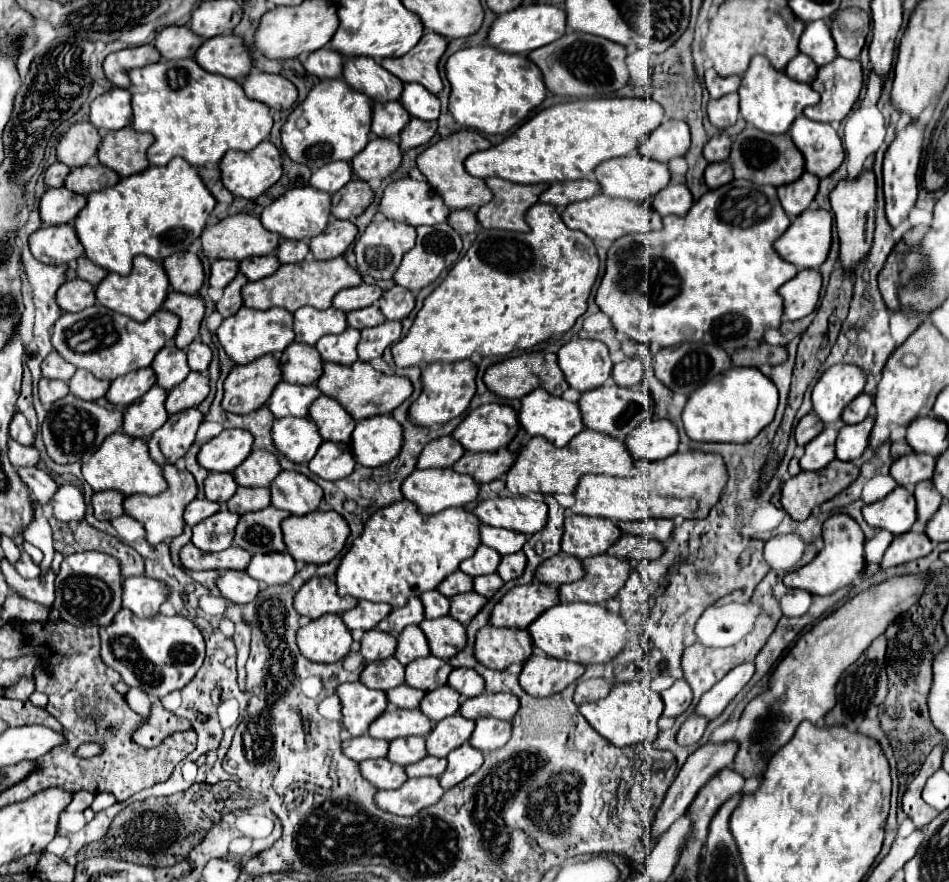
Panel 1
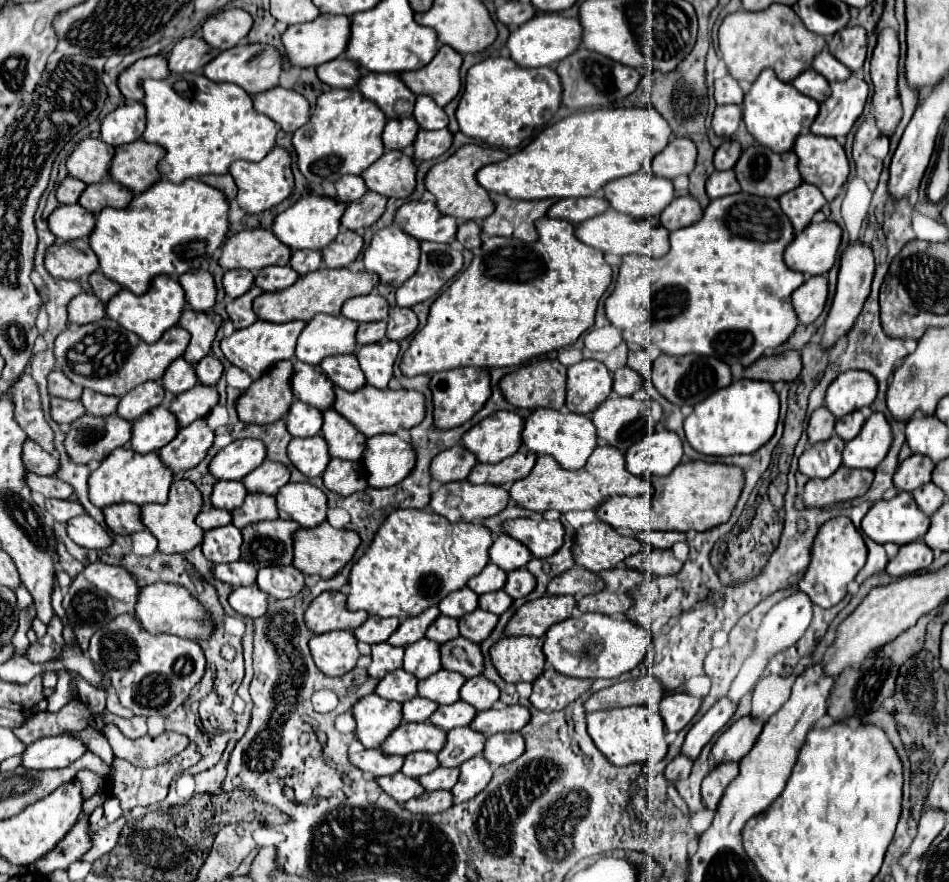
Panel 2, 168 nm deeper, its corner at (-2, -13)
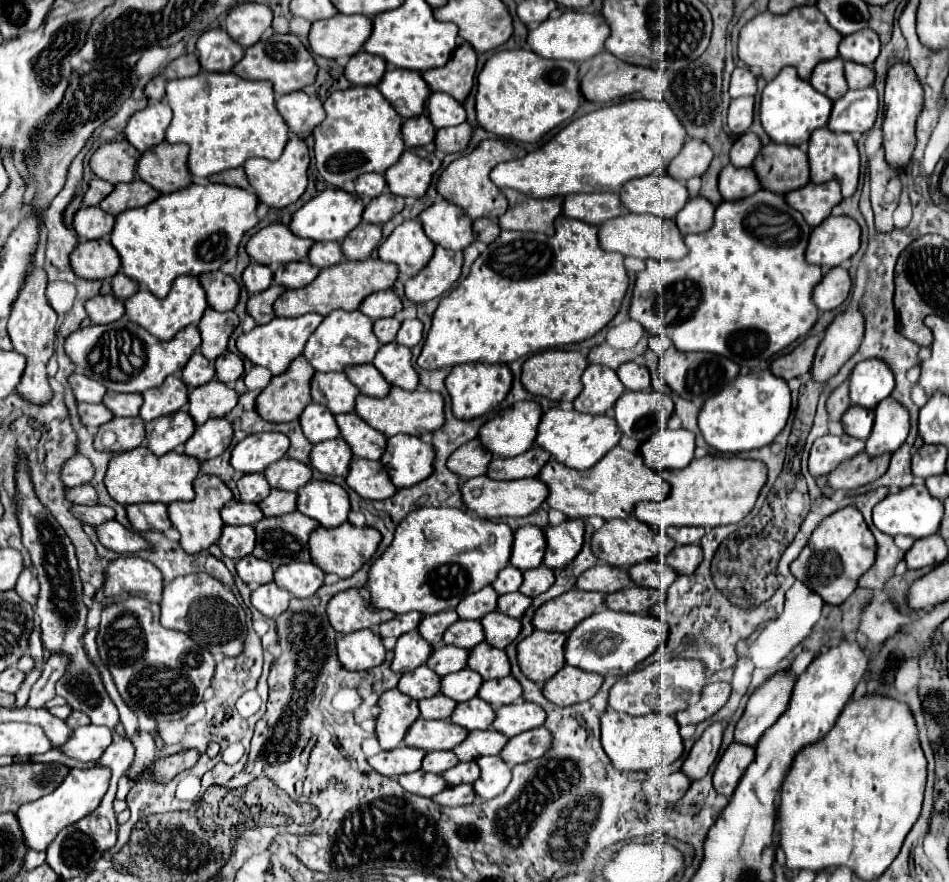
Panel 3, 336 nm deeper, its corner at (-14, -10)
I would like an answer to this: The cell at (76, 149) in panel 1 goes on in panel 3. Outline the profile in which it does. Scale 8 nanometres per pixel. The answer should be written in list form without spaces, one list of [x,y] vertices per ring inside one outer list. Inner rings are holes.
[[[110,141],[100,145],[90,157],[90,169],[96,177],[112,185],[132,181],[140,151],[128,141]]]

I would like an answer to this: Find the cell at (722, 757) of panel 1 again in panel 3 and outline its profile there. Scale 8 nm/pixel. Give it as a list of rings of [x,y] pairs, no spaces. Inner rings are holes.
[[[778,673],[776,677],[760,685],[752,693],[744,715],[736,723],[734,741],[754,747],[756,741],[762,737],[762,733],[770,729],[778,721],[778,717],[786,711],[792,687],[794,677],[790,677],[788,673]]]

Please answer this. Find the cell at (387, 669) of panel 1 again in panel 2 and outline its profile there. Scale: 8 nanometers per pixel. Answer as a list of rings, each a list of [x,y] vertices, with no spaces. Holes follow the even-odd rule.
[[[402,668],[394,670],[380,680],[376,694],[386,698],[386,700],[406,702],[406,700],[418,696],[418,678],[414,674],[408,674]]]

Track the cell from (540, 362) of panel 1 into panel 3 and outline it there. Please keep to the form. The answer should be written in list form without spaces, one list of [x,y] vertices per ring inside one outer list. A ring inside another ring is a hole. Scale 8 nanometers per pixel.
[[[562,349],[542,351],[542,353],[536,353],[536,355],[532,355],[524,361],[524,365],[522,365],[522,385],[528,393],[532,393],[536,397],[546,397],[546,399],[568,405],[582,391],[580,377],[582,377],[586,367],[588,367],[588,361],[578,351],[562,351]]]

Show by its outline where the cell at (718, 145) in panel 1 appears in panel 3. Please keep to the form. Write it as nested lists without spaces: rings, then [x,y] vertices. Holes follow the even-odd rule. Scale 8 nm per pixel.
[[[750,131],[744,133],[744,135],[740,135],[740,137],[734,141],[732,149],[730,149],[730,163],[736,165],[736,167],[750,167],[752,161],[756,159],[760,147],[762,147],[762,145],[760,145],[758,135],[754,135],[754,133],[750,133]]]

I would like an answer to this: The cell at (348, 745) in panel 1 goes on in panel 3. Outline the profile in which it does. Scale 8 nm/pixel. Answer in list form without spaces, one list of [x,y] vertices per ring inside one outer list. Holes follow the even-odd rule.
[[[396,747],[390,751],[380,751],[376,757],[368,757],[368,763],[386,777],[398,777],[402,773],[412,773],[420,769],[420,763],[424,759],[422,749],[410,749],[410,747]]]

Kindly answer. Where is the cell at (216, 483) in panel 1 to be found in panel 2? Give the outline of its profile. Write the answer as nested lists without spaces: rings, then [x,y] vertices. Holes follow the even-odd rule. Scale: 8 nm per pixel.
[[[220,480],[214,486],[214,492],[212,492],[212,504],[216,508],[234,510],[234,508],[242,506],[246,496],[248,496],[248,490],[244,488],[242,482],[224,482],[224,480]]]

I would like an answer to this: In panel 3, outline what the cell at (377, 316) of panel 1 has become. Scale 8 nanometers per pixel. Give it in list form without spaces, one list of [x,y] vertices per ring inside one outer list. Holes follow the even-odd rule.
[[[394,317],[374,321],[374,335],[380,339],[380,343],[392,343],[396,339],[398,329],[400,329],[400,321]]]

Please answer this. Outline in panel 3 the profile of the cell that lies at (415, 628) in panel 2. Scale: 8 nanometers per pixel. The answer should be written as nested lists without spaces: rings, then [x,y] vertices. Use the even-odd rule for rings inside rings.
[[[446,609],[442,613],[436,613],[436,615],[428,615],[420,621],[418,625],[418,633],[428,641],[432,643],[432,647],[438,647],[442,645],[442,635],[444,631],[458,619],[456,611],[454,609]]]

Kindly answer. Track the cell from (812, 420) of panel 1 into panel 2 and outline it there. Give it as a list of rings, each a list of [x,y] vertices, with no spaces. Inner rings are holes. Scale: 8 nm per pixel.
[[[826,406],[816,408],[810,416],[810,422],[808,422],[810,444],[820,442],[820,440],[828,440],[834,434],[834,422],[836,422],[836,418],[832,418],[832,414]]]

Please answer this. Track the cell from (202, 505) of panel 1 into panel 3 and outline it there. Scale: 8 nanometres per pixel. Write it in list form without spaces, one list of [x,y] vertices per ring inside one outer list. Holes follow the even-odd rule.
[[[234,503],[222,507],[220,517],[226,525],[256,525],[264,515],[254,503]]]

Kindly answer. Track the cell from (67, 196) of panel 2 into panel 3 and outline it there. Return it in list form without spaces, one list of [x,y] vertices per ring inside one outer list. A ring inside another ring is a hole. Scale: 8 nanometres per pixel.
[[[94,177],[94,179],[90,181],[90,185],[88,185],[86,193],[84,193],[82,205],[98,205],[98,203],[100,203],[100,199],[104,199],[112,189],[114,189],[114,185],[112,185],[112,183],[108,183],[108,181],[104,181],[104,179]]]

